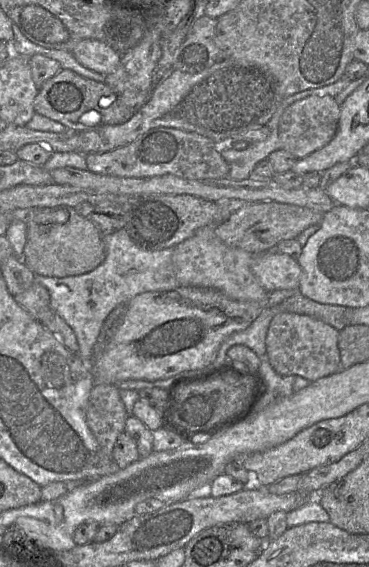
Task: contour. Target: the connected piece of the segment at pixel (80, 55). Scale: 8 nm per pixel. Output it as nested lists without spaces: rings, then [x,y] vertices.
[[[93,39],[80,41],[71,53],[86,68],[105,75],[117,69],[122,57],[108,44]]]

